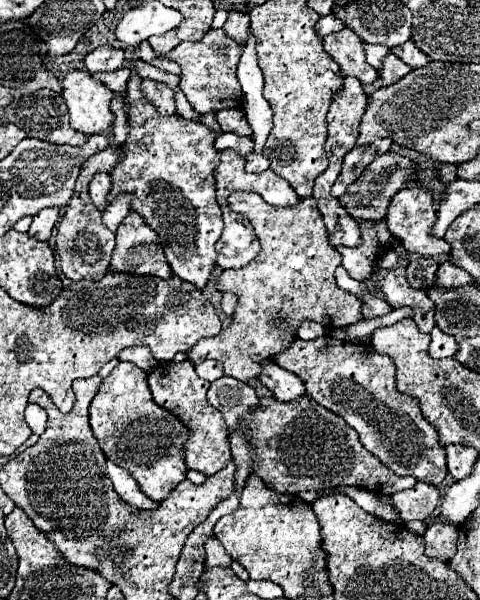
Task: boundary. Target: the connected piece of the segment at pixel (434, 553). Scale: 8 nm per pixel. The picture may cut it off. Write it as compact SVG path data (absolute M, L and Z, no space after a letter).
M434 522L424 532L424 544L426 544L426 556L448 560L456 552L456 538L458 530L452 524Z

